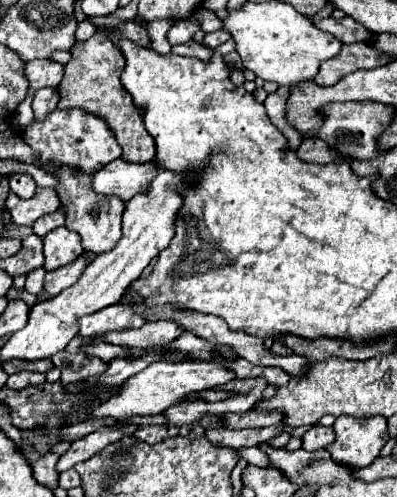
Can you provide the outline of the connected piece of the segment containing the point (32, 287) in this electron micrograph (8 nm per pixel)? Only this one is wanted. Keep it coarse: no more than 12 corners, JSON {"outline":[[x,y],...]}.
{"outline":[[44,268],[26,274],[26,290],[30,294],[42,292]]}

